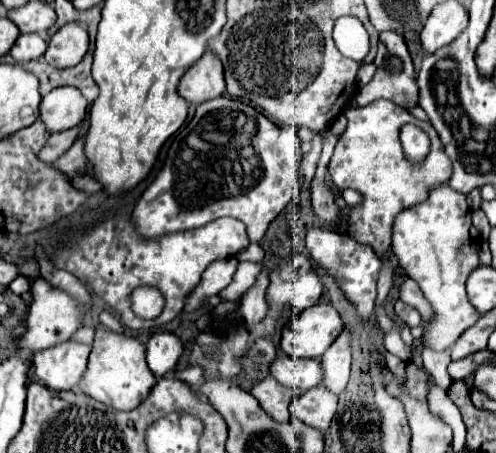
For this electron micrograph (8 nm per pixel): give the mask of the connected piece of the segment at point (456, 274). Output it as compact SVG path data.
M448 184L432 188L426 202L400 212L394 220L392 244L400 268L408 278L418 282L434 310L434 320L424 324L422 344L432 350L446 350L454 346L460 334L480 318L468 302L464 288L466 278L480 264L480 236L472 226L472 210L466 204L466 194L456 192Z

